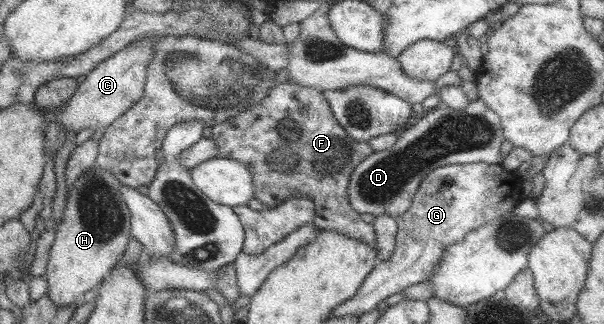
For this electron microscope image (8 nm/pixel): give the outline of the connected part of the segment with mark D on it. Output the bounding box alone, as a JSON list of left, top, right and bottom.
[346,100,503,217]

